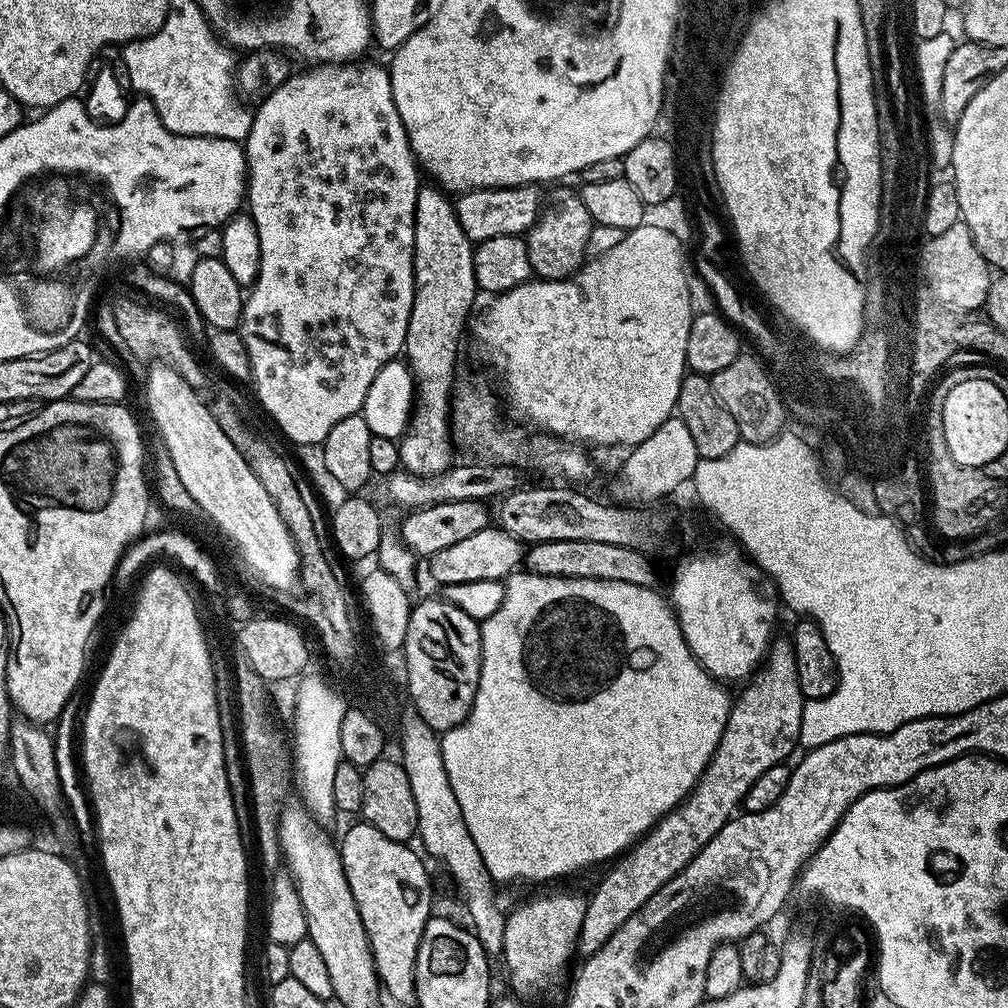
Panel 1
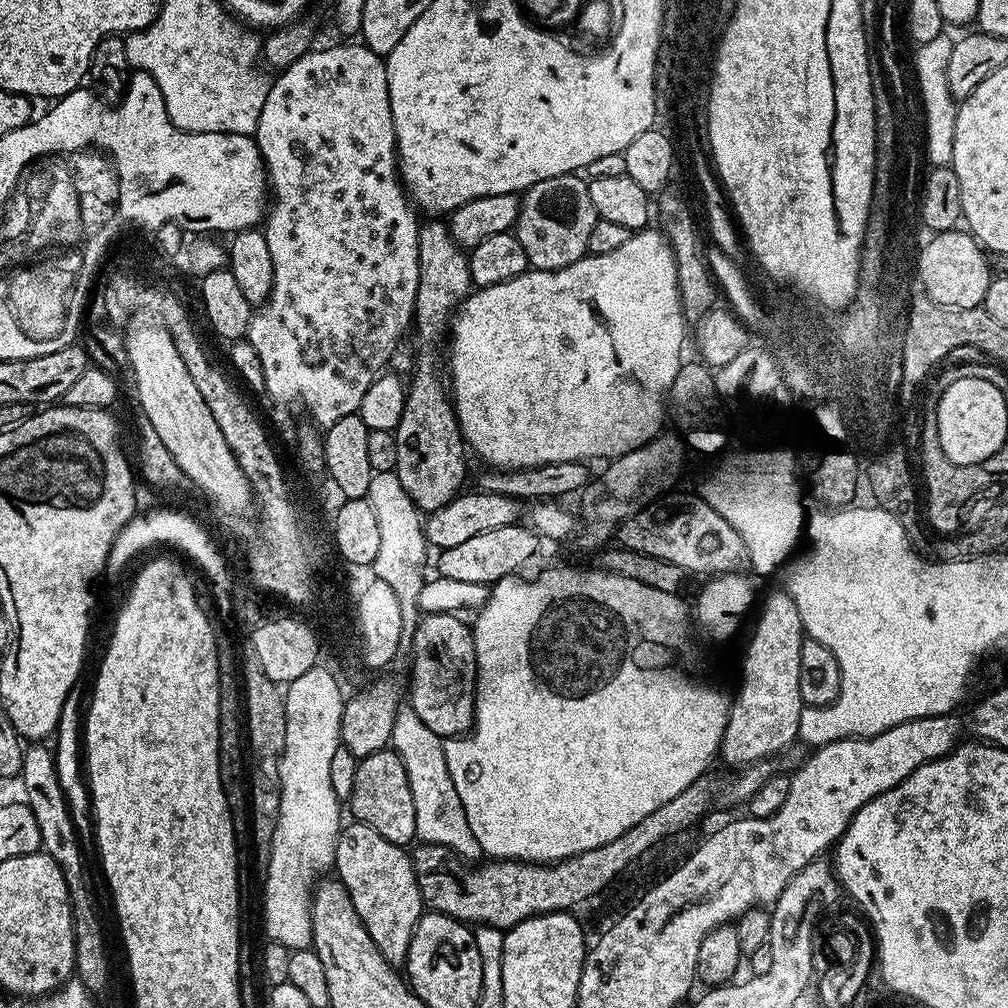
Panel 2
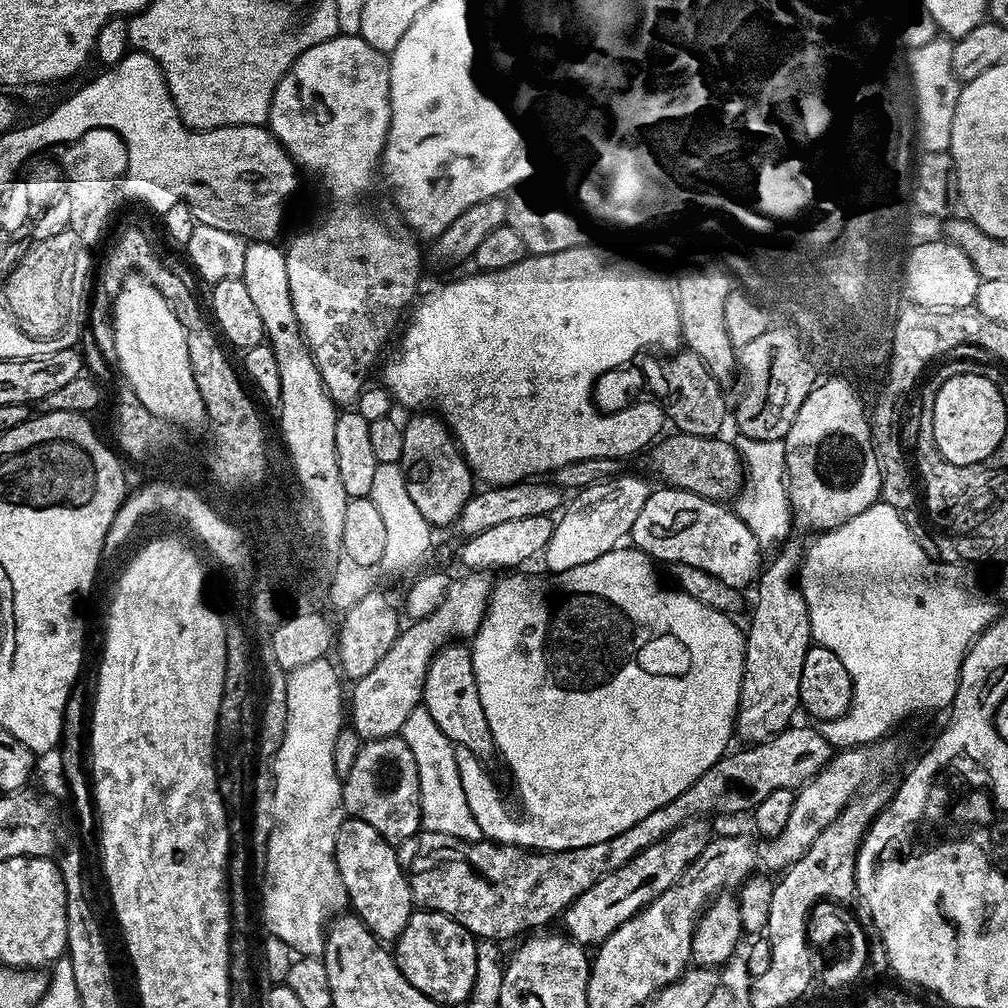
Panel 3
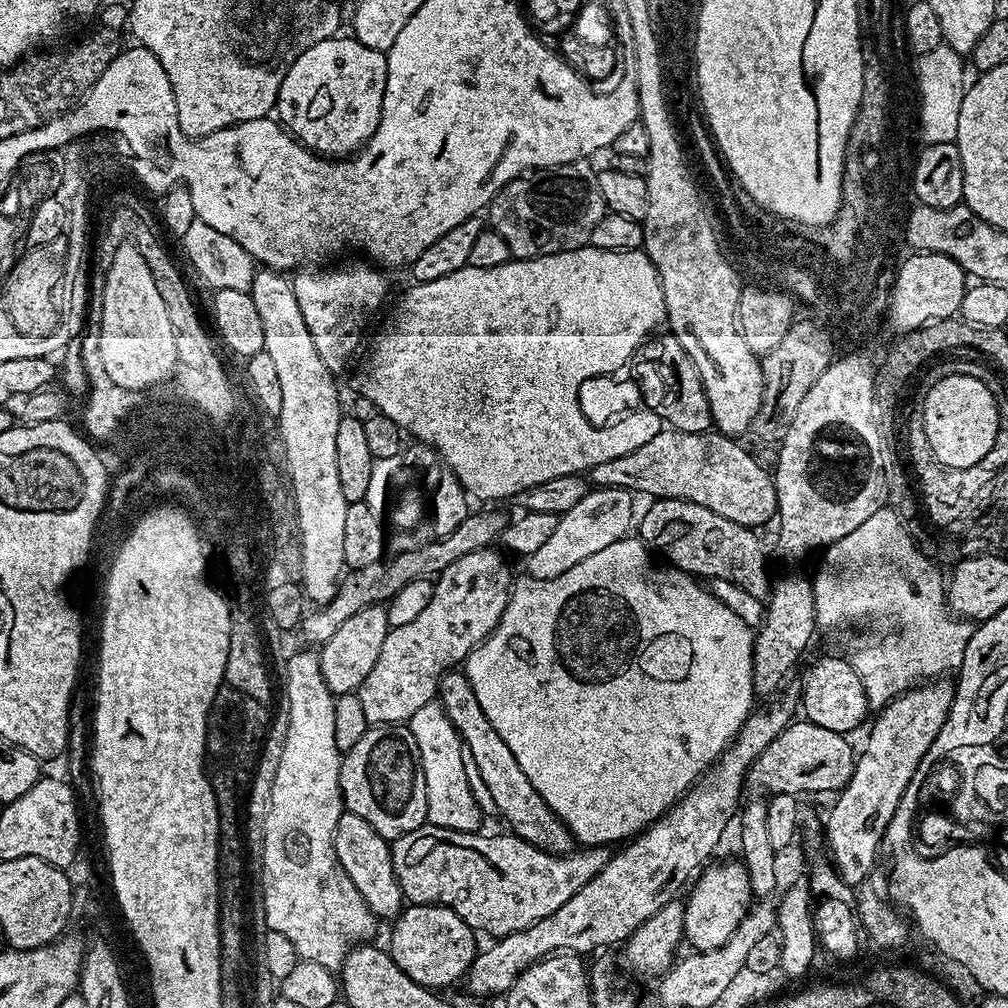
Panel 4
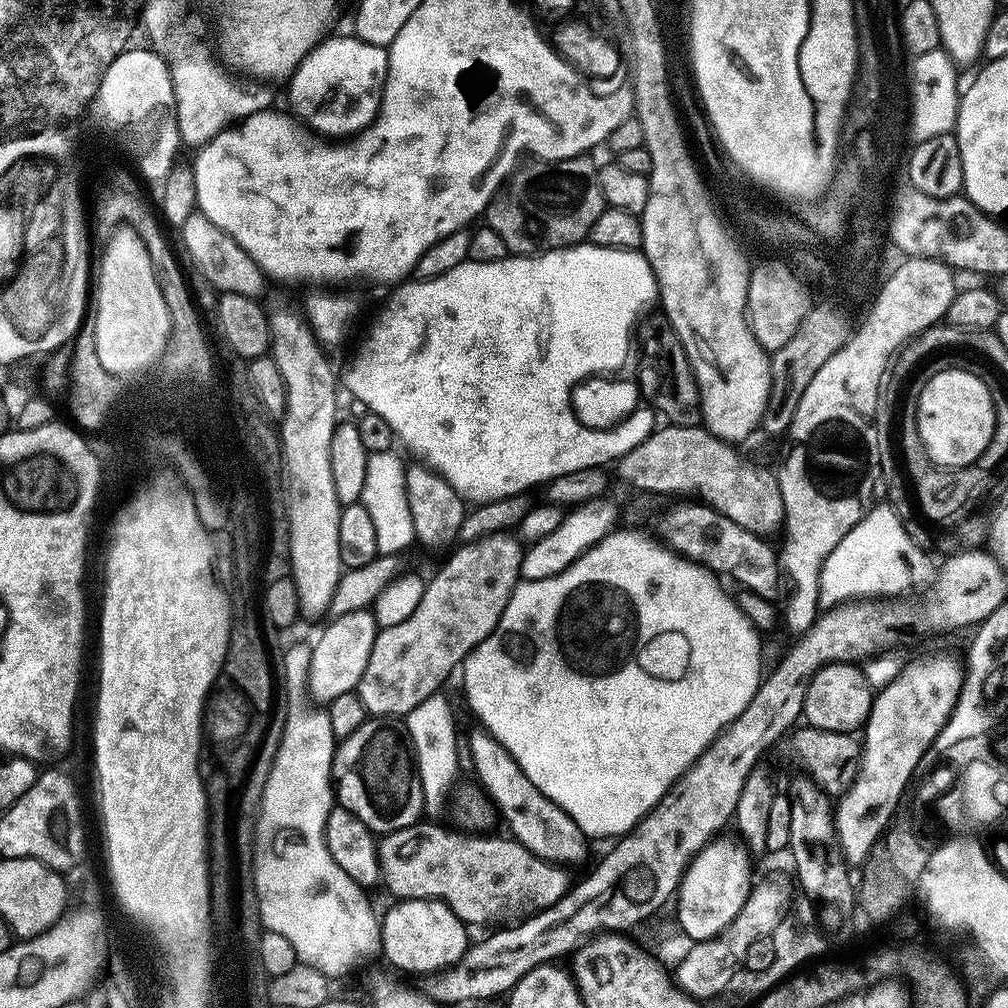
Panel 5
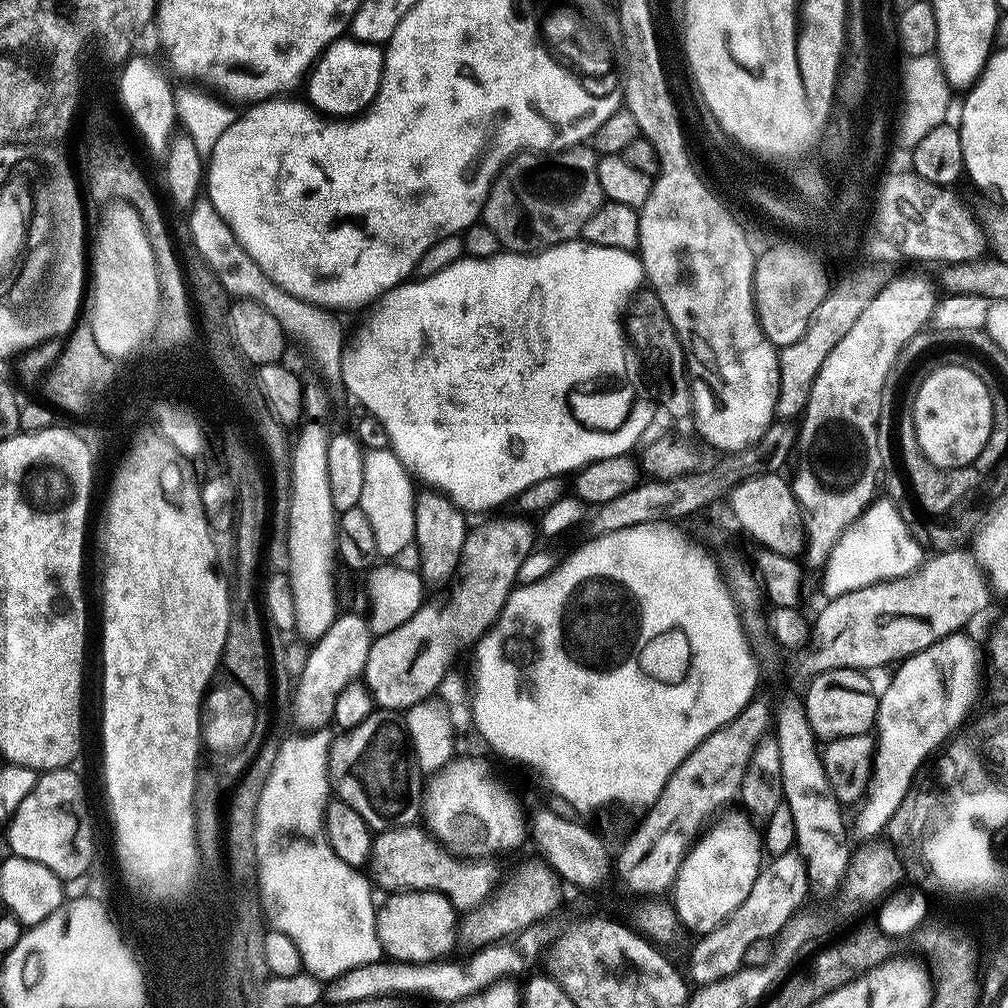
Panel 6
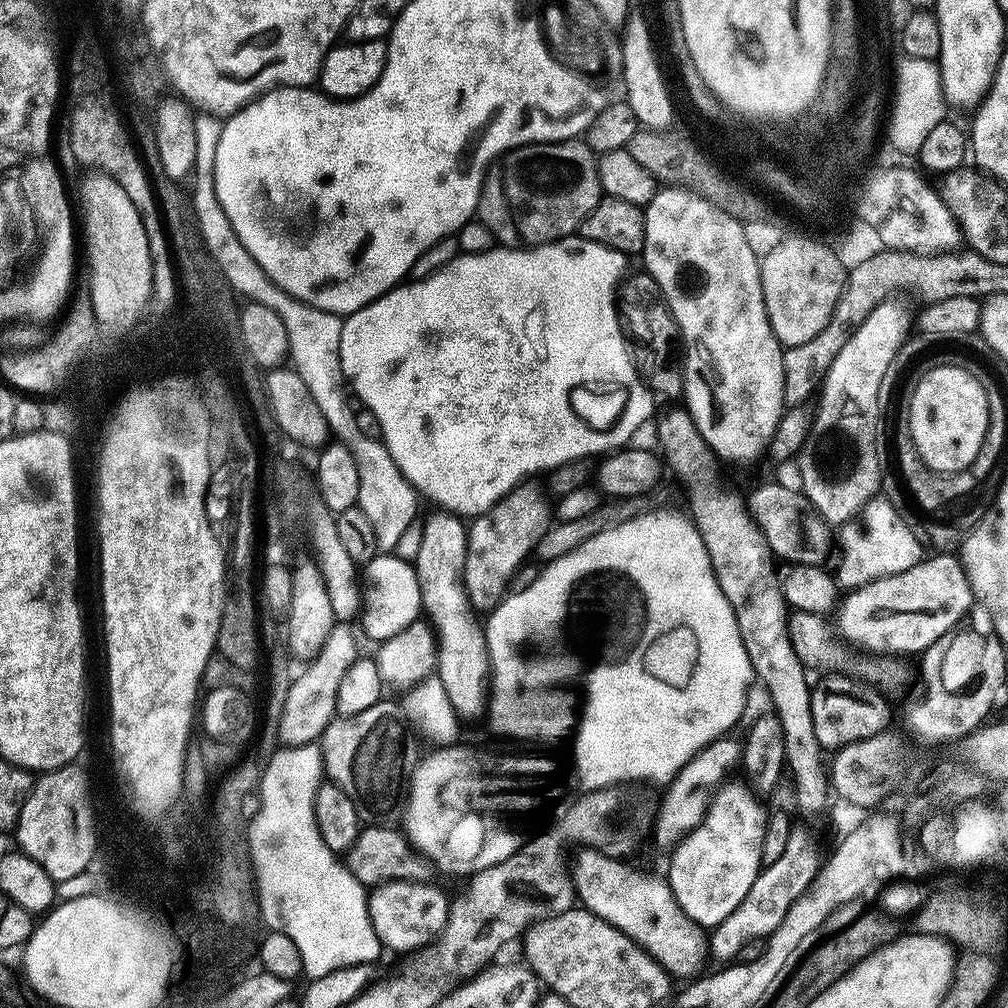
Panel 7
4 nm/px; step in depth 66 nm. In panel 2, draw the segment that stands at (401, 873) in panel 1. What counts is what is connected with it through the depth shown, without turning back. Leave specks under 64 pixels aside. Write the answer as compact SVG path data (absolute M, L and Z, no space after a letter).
M359 822L351 823L345 823L341 827L340 837L336 839L335 875L350 894L354 910L358 910L358 918L362 918L362 926L366 926L370 938L374 938L374 946L378 946L382 958L386 958L386 962L390 965L403 965L408 958L410 940L416 929L416 923L420 921L426 908L416 881L412 857L401 845L391 844L386 838L382 838L378 830Z

